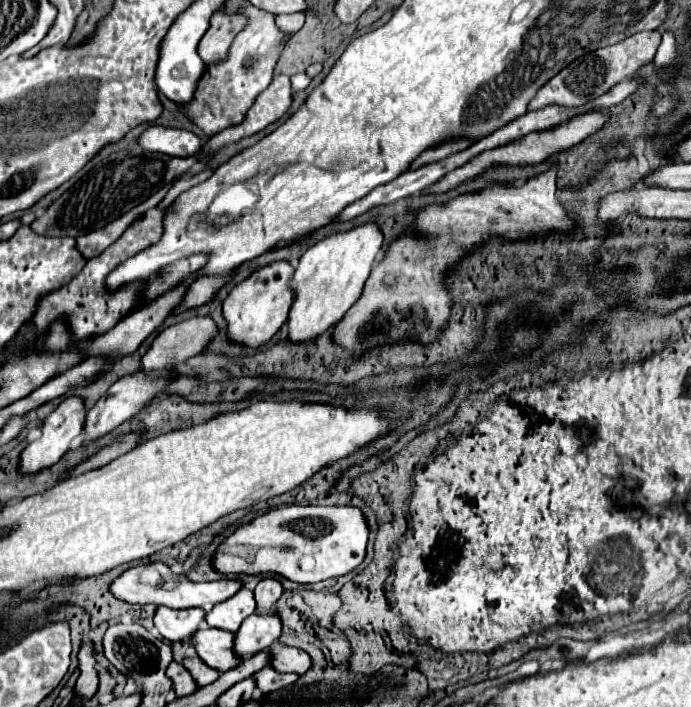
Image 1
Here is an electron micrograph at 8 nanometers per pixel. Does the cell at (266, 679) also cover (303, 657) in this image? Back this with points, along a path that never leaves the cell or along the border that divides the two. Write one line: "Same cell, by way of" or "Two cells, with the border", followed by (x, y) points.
Two cells, with the border (270, 665), (271, 668), (274, 668), (274, 671), (280, 673), (293, 673), (298, 675), (298, 677)

